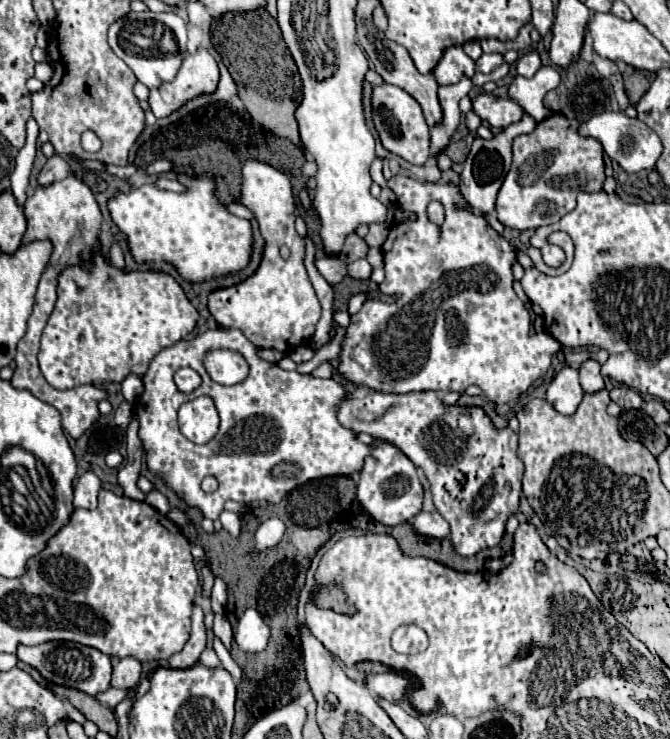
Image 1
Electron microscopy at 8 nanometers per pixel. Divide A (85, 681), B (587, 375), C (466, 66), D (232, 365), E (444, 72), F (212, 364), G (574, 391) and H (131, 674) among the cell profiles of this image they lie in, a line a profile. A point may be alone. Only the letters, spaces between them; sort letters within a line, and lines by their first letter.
A
B
C E
D F
G
H

